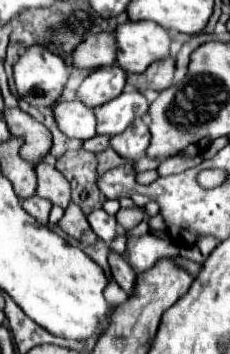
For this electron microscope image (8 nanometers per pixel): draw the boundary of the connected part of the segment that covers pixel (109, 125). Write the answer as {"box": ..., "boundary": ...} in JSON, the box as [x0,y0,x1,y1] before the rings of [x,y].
{"box":[94,91,148,135],"boundary":[[[124,91],[120,97],[94,109],[98,119],[98,135],[116,135],[126,131],[134,119],[148,113],[148,99],[140,91]]]}

